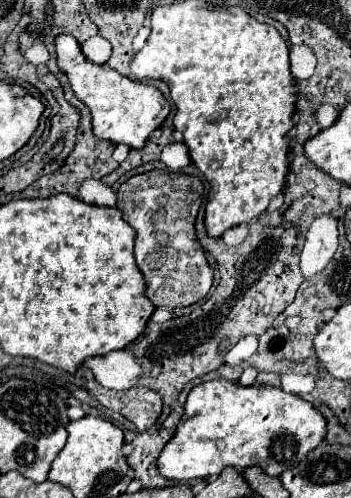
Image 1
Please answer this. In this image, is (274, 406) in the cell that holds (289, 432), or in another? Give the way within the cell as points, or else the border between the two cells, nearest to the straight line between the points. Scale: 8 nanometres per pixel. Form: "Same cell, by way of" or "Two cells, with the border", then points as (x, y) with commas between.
Same cell, by way of (280, 431)

